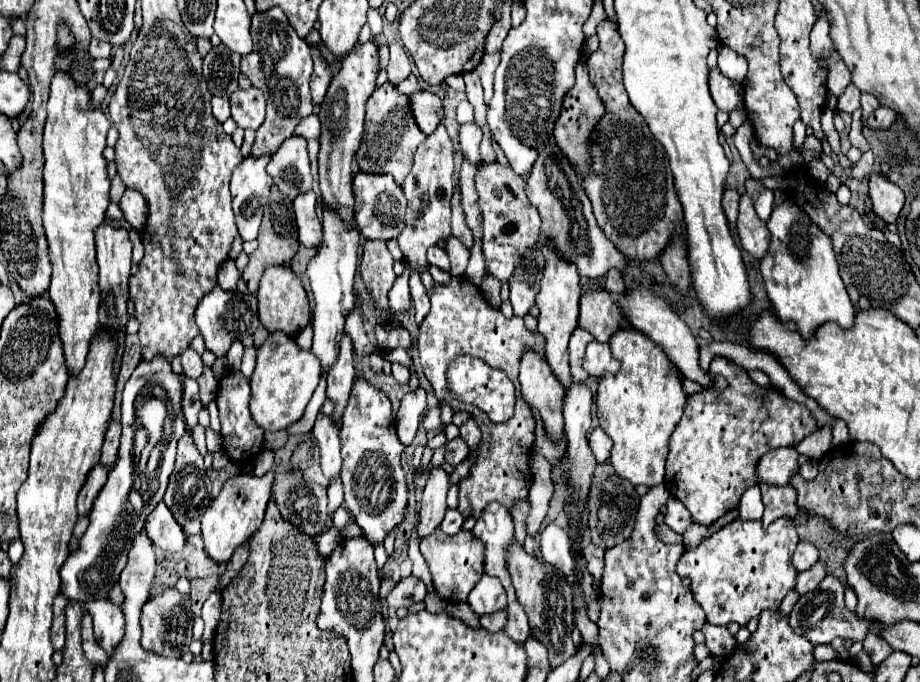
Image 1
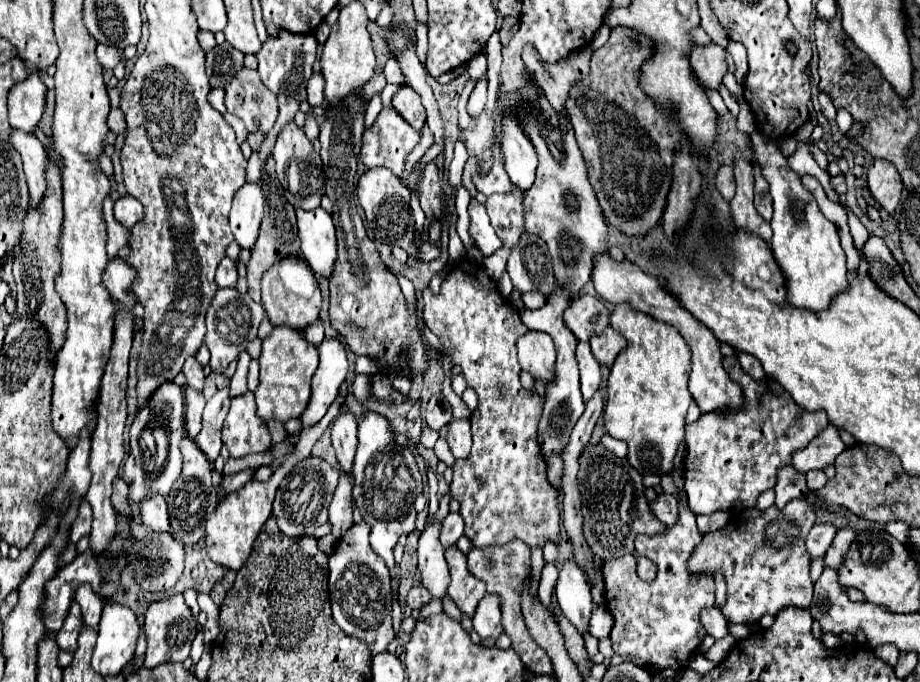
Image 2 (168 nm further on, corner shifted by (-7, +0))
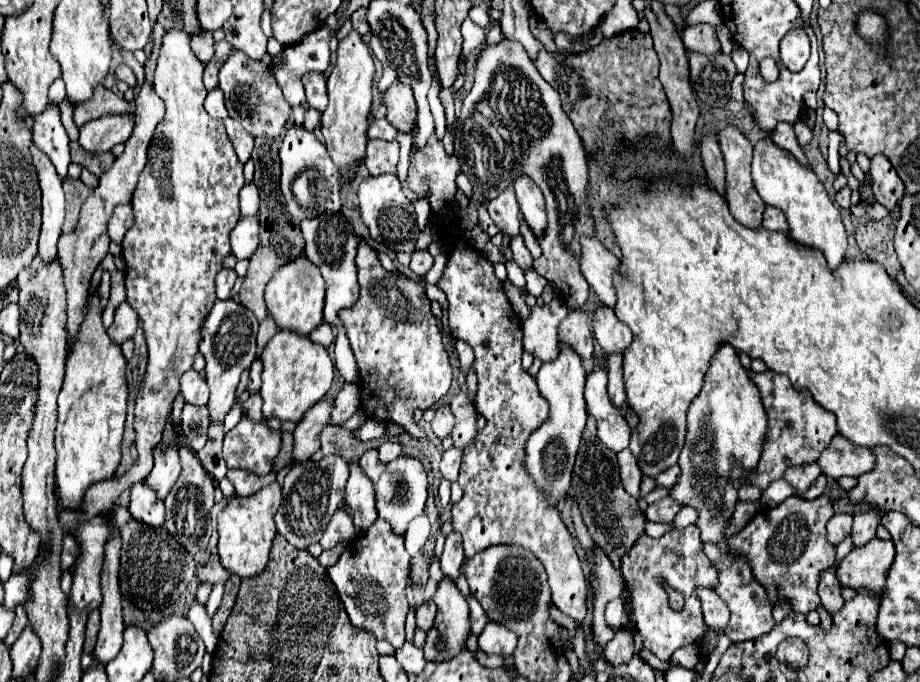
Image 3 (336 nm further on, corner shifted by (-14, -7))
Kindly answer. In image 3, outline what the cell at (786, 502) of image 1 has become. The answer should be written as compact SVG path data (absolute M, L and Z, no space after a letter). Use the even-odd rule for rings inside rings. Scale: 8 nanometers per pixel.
M804 464L804 466L788 468L788 472L784 474L784 480L788 480L792 486L796 486L796 488L800 488L800 492L804 492L820 474L822 474L822 470L818 464Z

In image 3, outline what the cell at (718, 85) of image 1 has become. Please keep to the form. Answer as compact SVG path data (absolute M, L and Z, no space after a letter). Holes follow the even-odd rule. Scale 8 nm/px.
M688 24L682 32L682 40L686 50L714 54L720 50L720 42L716 38L716 28L710 24Z

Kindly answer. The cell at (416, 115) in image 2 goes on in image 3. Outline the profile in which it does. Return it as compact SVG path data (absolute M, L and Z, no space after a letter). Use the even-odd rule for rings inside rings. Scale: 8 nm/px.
M394 82L384 92L384 104L386 104L386 120L398 130L398 132L410 132L416 122L416 102L410 88L404 88L404 84Z

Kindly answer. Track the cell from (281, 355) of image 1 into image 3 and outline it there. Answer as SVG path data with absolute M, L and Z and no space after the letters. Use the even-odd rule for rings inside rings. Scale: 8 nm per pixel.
M280 330L262 352L262 414L264 418L278 418L300 422L304 414L326 396L334 378L334 364L324 346L314 344L308 336L292 330Z

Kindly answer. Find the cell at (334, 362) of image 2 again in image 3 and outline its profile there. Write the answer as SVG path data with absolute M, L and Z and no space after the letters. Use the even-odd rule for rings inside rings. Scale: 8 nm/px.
M324 398L314 408L310 408L304 420L294 430L294 450L292 464L308 462L310 456L320 448L320 432L328 424L328 416L332 412L332 400Z

